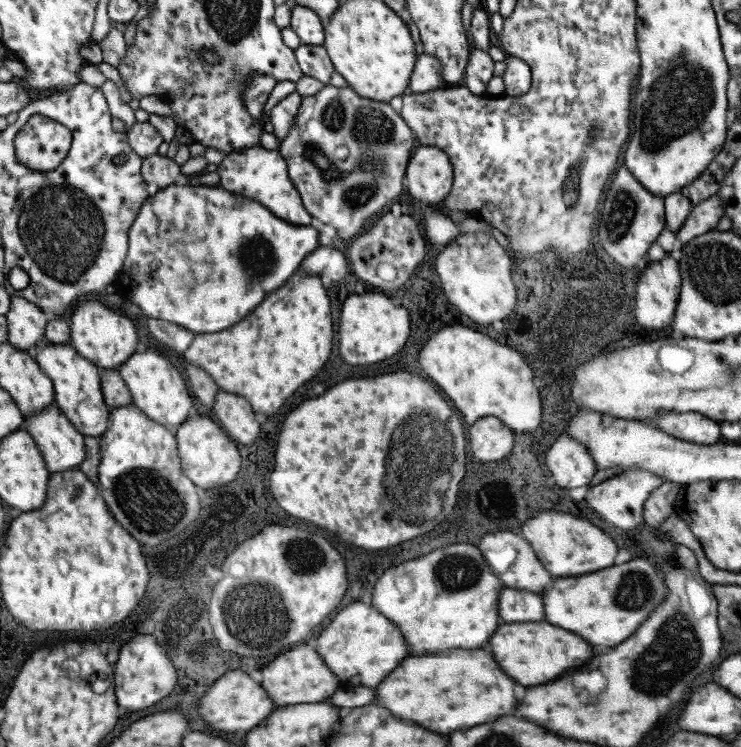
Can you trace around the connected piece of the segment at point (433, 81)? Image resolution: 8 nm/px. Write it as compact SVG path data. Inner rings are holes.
M421 53L416 57L413 74L409 80L409 90L412 93L423 93L444 86L441 69L437 58L427 53Z

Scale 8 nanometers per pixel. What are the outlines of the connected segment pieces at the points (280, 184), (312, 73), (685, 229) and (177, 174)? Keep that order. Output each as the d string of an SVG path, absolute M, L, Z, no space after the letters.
M255 145L230 152L216 165L216 172L220 178L217 186L223 190L262 204L289 224L307 226L311 222L312 216L303 208L299 193L289 180L286 162L278 149L268 150Z
M300 43L293 52L303 75L316 78L324 85L327 84L334 68L323 45Z
M717 194L692 205L686 221L675 234L685 244L695 236L713 230L719 219L724 215L724 204Z
M158 153L141 159L140 175L145 184L155 184L158 189L182 181L180 167L172 159Z

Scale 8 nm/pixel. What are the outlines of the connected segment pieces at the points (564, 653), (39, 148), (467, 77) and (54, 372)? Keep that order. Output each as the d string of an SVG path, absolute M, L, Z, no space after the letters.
M529 622L529 624L503 624L499 626L487 640L489 652L493 654L493 660L499 664L499 668L517 684L523 686L537 686L545 684L553 678L563 676L571 668L587 662L587 658L593 654L591 646L585 644L579 636L573 632L567 632L563 628L549 626L545 622Z
M33 114L13 140L14 157L34 172L46 173L59 166L71 144L70 130L41 114Z
M472 48L465 71L463 73L463 84L471 94L480 95L485 92L487 83L493 74L493 61L488 51Z
M47 344L36 354L35 363L51 379L54 403L67 420L70 420L75 430L83 436L95 437L103 434L109 422L110 409L102 400L99 369L79 356L70 344Z

